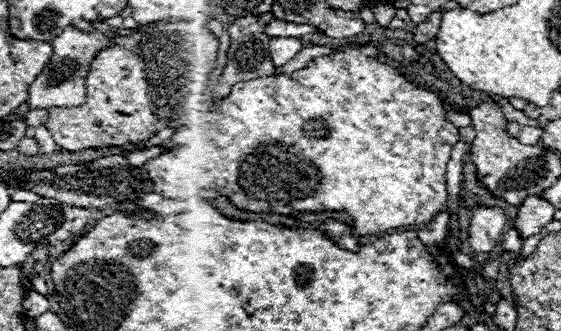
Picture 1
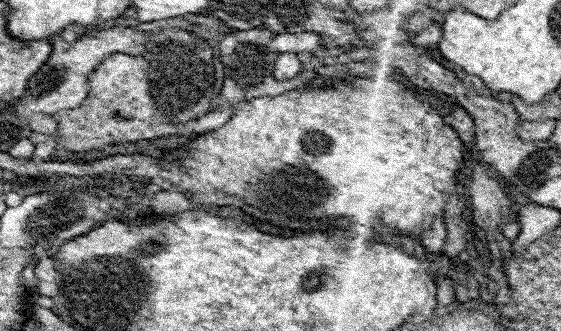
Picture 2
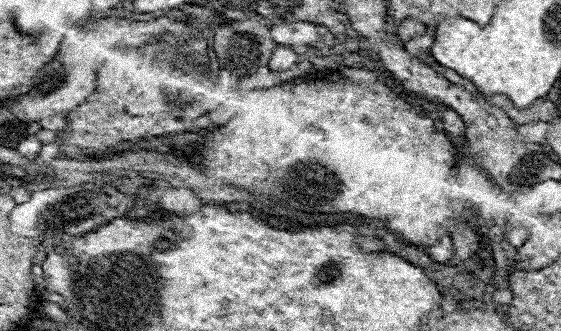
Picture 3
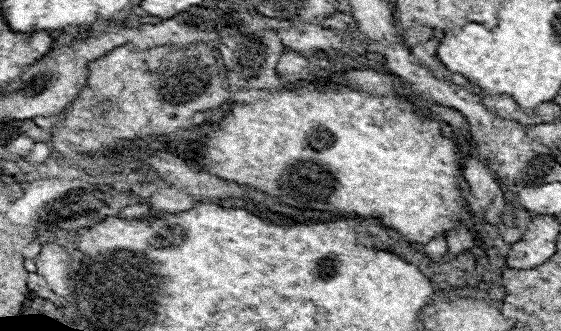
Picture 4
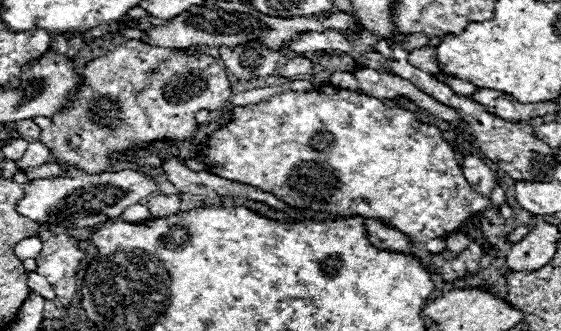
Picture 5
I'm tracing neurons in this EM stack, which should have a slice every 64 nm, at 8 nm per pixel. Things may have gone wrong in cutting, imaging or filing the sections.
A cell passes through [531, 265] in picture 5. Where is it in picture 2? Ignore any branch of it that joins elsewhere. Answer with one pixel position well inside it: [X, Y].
[537, 224]

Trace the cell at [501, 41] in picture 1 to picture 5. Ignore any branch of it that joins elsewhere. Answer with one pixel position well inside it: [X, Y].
[528, 49]

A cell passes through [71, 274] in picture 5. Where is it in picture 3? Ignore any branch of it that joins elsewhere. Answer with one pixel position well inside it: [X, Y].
[57, 271]

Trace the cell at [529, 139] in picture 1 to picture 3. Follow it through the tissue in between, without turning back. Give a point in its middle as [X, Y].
[536, 133]

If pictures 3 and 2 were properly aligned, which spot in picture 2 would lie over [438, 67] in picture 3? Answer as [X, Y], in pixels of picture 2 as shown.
[447, 63]

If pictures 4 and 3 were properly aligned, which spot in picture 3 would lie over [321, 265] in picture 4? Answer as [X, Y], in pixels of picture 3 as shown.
[328, 268]

